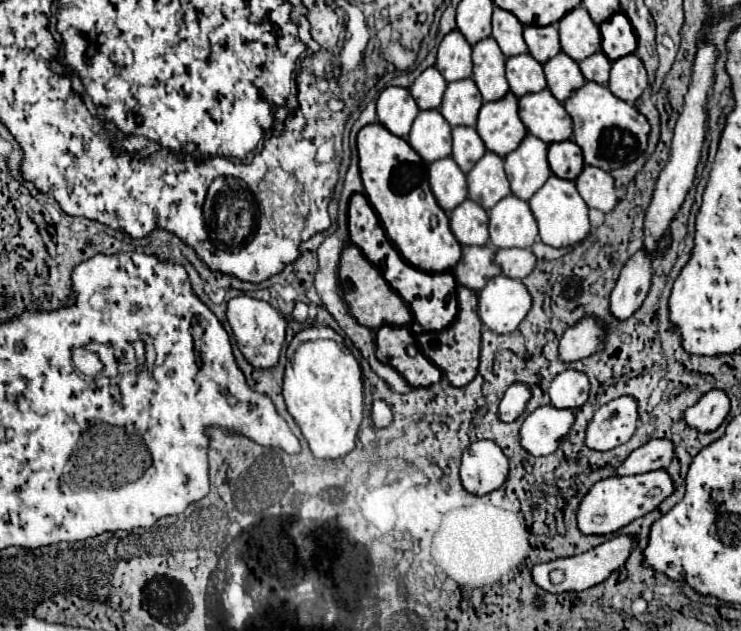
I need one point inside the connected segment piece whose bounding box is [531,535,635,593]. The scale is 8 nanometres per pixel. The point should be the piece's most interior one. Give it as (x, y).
(582, 571)

